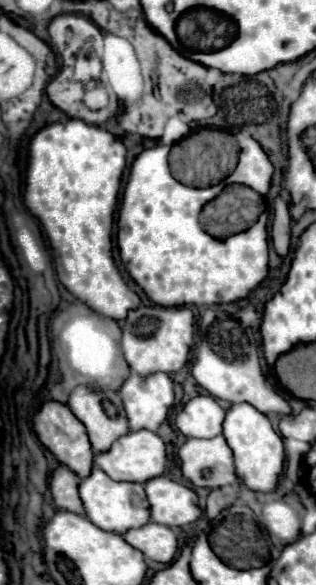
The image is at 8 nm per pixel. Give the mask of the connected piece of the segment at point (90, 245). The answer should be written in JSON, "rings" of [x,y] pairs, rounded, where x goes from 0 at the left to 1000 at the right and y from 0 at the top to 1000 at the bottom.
{"rings":[[[215,203],[209,210],[165,210],[120,224],[95,241],[95,279],[82,303],[82,350],[133,378],[146,402],[158,395],[158,429],[177,450],[190,484],[272,518],[310,538],[348,545],[399,545],[405,532],[443,521],[443,508],[386,477],[354,439],[354,381],[399,285],[399,251],[342,224],[278,214],[253,203]]]}

